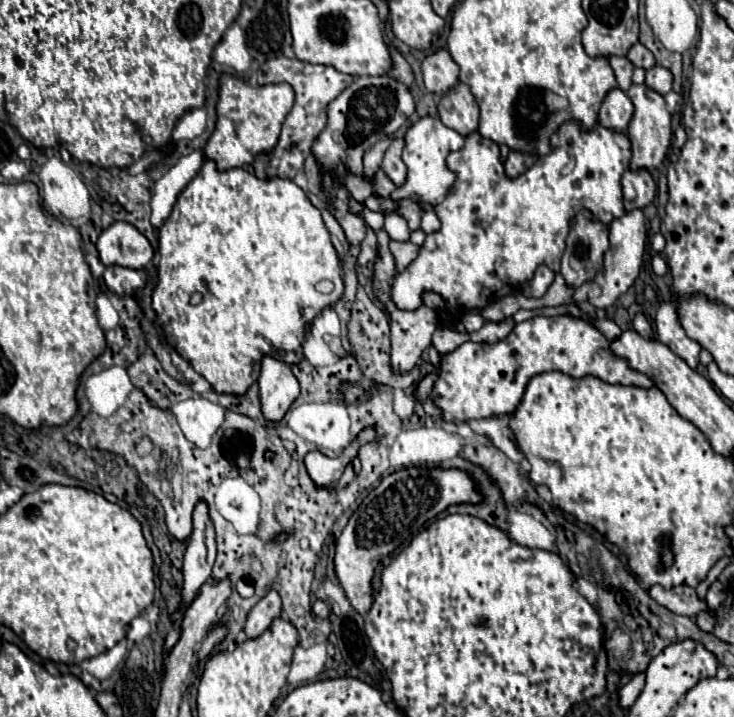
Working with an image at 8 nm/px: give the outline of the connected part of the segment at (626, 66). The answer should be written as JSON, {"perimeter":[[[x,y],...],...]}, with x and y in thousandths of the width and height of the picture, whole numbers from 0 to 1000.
{"perimeter":[[[841,77],[830,79],[830,88],[832,88],[835,99],[838,99],[841,119],[843,119],[849,127],[854,127],[854,124],[857,124],[857,119],[860,119],[862,88],[857,88],[857,82],[854,82],[854,79],[841,79]]]}

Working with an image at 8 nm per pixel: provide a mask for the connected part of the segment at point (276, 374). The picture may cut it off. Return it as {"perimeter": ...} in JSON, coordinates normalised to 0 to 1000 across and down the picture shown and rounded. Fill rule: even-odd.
{"perimeter":[[[358,498],[356,523],[356,570],[364,587],[380,587],[407,551],[407,531],[396,517],[396,509],[380,501]]]}

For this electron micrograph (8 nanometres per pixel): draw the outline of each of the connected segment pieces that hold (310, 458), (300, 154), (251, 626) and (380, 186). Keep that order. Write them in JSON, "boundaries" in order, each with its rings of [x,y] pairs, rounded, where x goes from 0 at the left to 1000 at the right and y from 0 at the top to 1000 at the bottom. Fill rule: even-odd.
{"boundaries":[[[[497,598],[489,612],[484,618],[478,618],[462,637],[451,640],[446,635],[440,635],[437,629],[421,629],[416,635],[416,651],[421,665],[426,668],[426,674],[432,679],[451,679],[462,671],[462,665],[467,662],[470,651],[478,646],[478,640],[486,635],[486,626],[492,618],[505,615],[511,609],[511,598]]],[[[388,77],[377,79],[377,82],[366,82],[350,102],[350,113],[353,119],[361,116],[394,116],[402,124],[402,146],[396,152],[396,158],[391,160],[388,172],[386,172],[386,183],[383,183],[383,194],[377,199],[377,205],[372,208],[372,213],[366,216],[350,216],[347,219],[347,244],[356,247],[356,241],[361,247],[391,247],[391,250],[402,250],[405,238],[413,233],[416,219],[424,213],[424,202],[432,194],[432,188],[443,180],[446,172],[446,146],[459,138],[459,132],[465,132],[465,127],[470,121],[475,121],[475,116],[481,116],[478,105],[462,102],[454,93],[443,93],[443,91],[424,91],[424,88],[413,88],[407,82],[394,82]]],[[[366,824],[358,835],[350,838],[350,844],[337,858],[337,869],[334,869],[337,888],[356,886],[380,858],[383,858],[383,833],[377,824]]],[[[518,236],[510,247],[510,271],[518,275],[531,275],[533,269],[540,264],[537,255]]]]}

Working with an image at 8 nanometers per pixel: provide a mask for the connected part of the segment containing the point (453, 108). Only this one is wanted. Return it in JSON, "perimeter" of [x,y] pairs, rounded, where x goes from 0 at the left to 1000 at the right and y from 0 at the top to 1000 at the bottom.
{"perimeter":[[[623,116],[598,138],[598,163],[609,177],[617,177],[628,188],[639,188],[650,180],[653,149],[639,121]]]}

